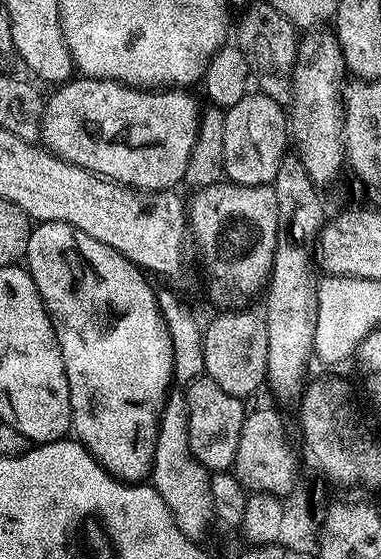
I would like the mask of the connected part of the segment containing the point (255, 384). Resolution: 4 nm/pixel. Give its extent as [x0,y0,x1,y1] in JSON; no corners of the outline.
[202,308,268,400]

